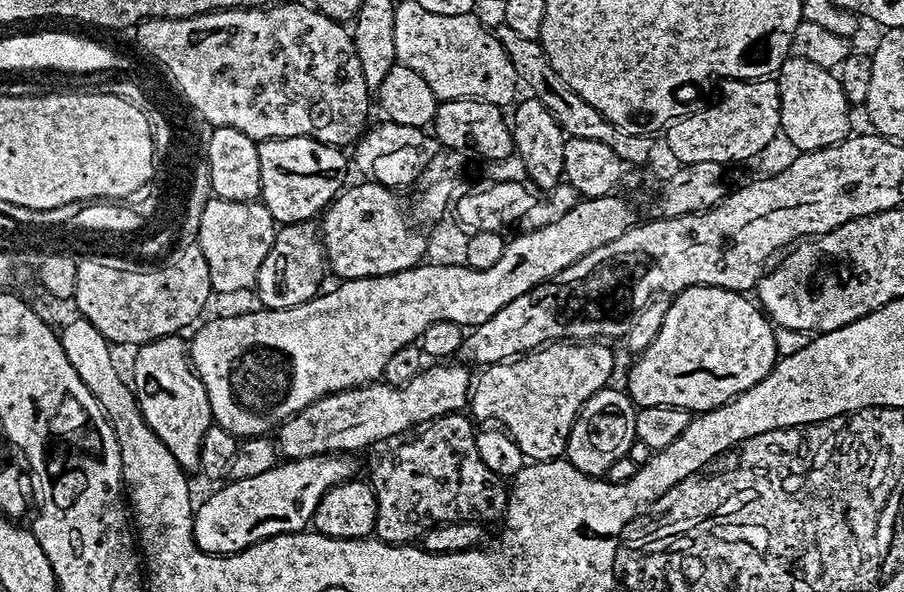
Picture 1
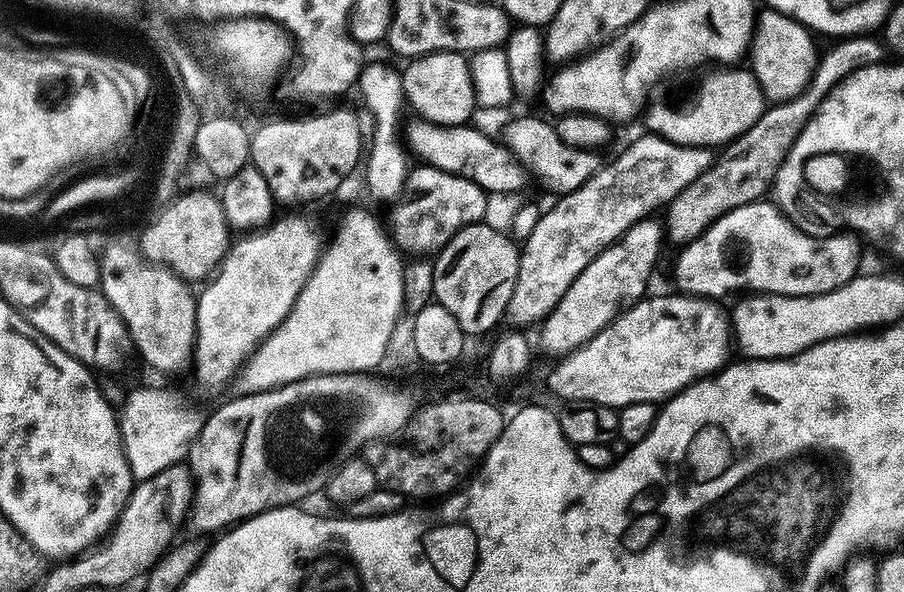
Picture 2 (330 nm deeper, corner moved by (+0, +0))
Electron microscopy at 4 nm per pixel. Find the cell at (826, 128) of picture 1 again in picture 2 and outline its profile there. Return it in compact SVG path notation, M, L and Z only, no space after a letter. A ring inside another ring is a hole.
M764 10L757 15L750 45L750 71L769 101L794 98L808 85L818 63L818 51L812 39L813 33L790 16L775 10Z

